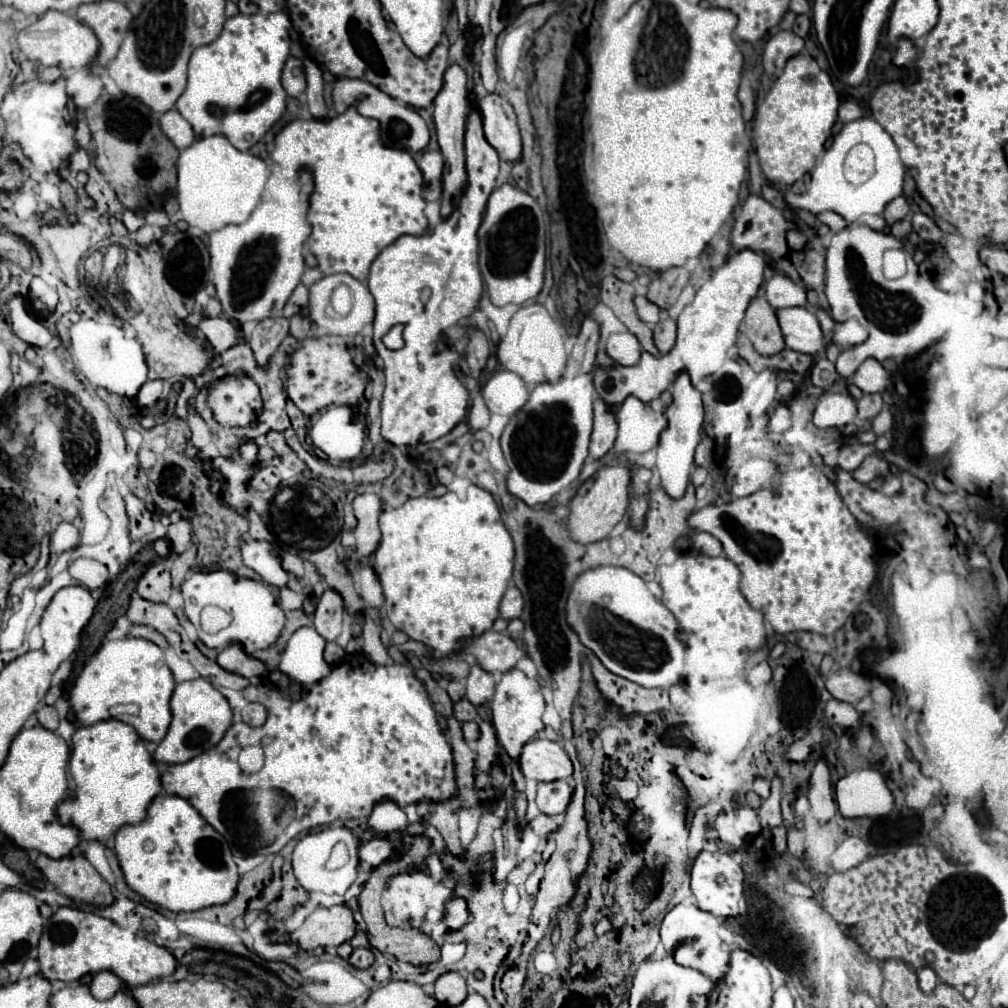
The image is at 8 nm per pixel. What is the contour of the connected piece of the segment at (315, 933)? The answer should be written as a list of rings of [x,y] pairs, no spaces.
[[[332,906],[318,908],[314,914],[306,918],[306,922],[288,934],[290,942],[300,946],[302,950],[316,950],[326,946],[340,946],[348,942],[356,932],[356,922],[352,918],[350,908]]]

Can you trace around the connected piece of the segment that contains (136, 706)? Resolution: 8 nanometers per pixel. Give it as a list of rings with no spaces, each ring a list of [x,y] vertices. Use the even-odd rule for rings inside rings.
[[[126,636],[124,640],[104,642],[86,662],[70,690],[70,704],[84,726],[111,717],[130,724],[142,740],[160,742],[170,726],[170,696],[174,686],[172,672],[164,662],[164,650],[150,640]]]

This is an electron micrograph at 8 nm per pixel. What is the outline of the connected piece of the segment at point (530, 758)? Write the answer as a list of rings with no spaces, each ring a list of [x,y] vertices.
[[[534,738],[522,746],[518,758],[524,778],[536,782],[568,780],[572,776],[572,762],[558,742]]]

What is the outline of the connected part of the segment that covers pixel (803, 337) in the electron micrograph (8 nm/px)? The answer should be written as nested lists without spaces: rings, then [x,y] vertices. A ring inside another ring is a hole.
[[[804,306],[780,308],[778,324],[782,324],[782,334],[790,350],[802,354],[824,354],[824,334],[820,330],[818,318]]]

